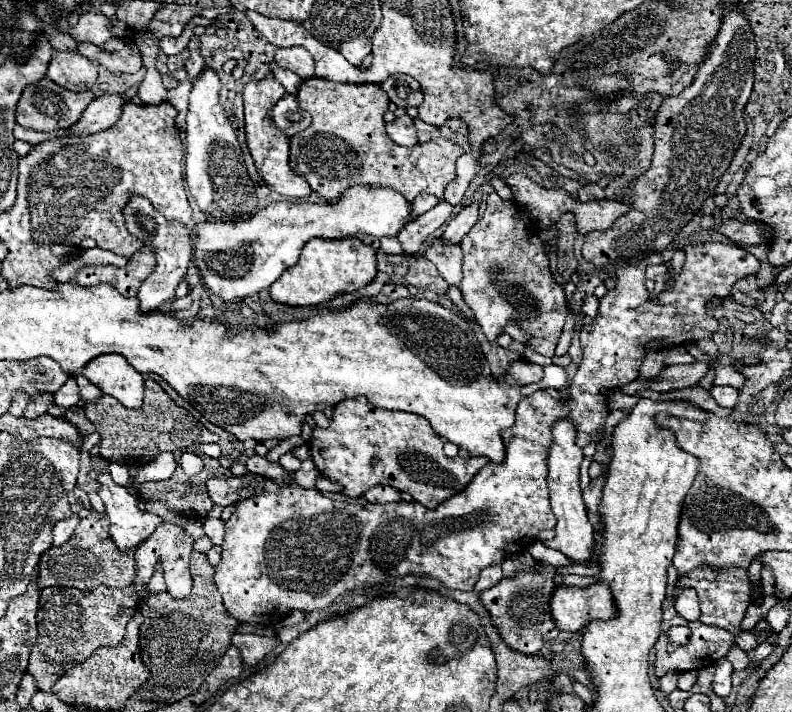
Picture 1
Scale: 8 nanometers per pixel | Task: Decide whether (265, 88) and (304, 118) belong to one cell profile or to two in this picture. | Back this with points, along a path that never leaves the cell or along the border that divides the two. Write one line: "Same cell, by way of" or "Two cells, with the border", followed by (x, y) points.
Two cells, with the border (287, 95), (274, 105), (272, 121), (289, 138)

